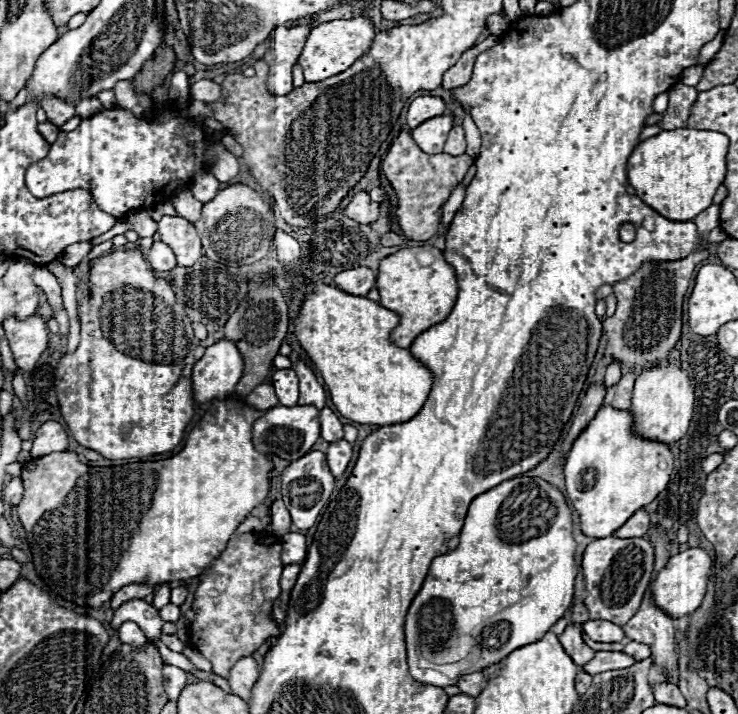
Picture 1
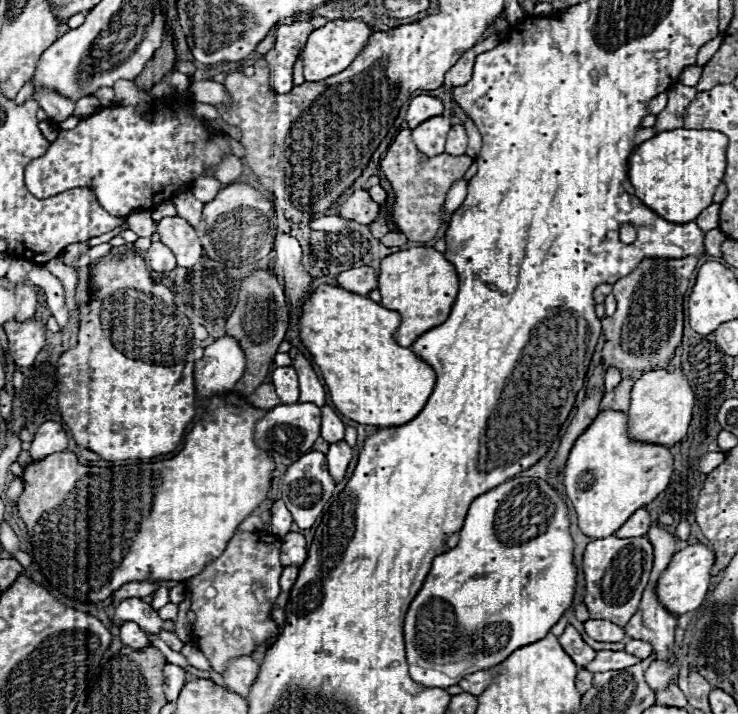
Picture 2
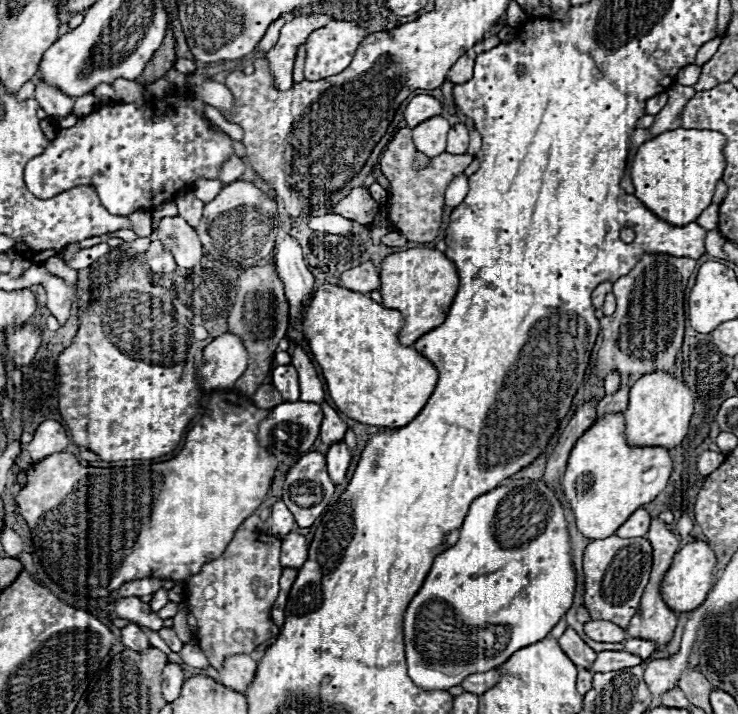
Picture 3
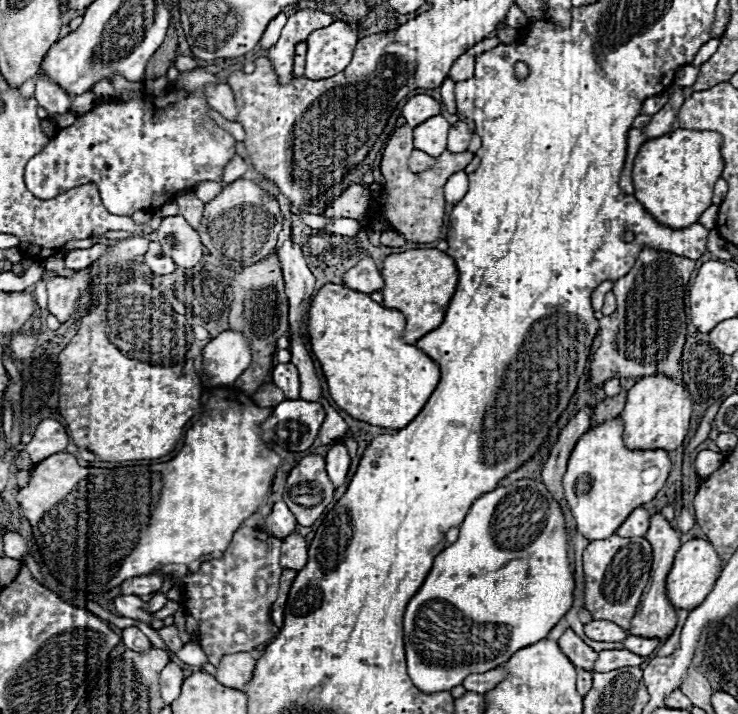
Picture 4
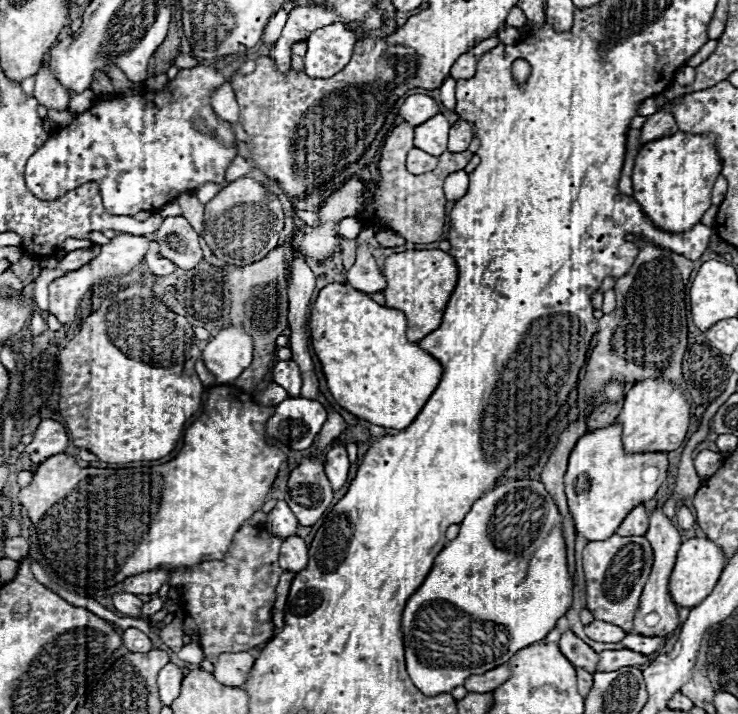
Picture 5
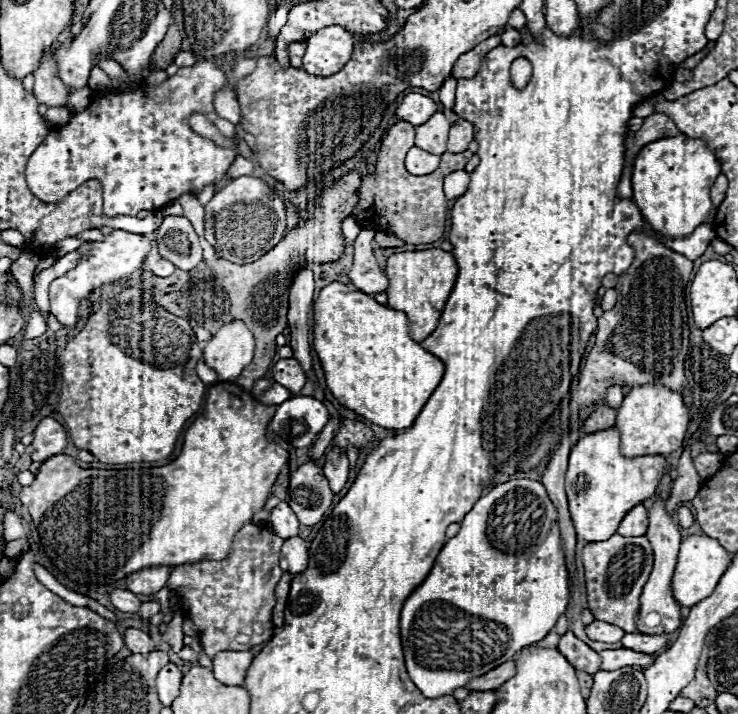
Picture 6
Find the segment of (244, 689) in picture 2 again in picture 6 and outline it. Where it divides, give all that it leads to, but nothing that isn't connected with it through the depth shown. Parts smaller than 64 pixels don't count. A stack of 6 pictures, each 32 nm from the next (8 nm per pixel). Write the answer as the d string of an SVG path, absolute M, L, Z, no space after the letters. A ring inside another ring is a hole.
M220 652L214 656L214 676L224 682L226 686L242 686L248 666L252 664L252 654L244 652Z

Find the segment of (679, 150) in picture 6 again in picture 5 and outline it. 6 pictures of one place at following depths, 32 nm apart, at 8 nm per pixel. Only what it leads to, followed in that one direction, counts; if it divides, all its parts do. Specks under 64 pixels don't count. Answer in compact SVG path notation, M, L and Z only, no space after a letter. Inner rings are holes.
M678 130L672 136L646 142L640 148L632 172L634 198L658 228L686 232L698 224L704 212L712 206L712 186L720 172L722 160L716 150L716 136Z

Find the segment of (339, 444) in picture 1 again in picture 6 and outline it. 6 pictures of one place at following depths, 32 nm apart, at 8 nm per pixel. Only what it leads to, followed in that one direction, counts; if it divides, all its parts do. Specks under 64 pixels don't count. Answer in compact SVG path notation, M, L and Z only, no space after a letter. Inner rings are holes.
M330 450L326 454L326 462L324 462L324 476L328 478L330 482L330 488L332 492L340 492L346 484L346 478L348 478L348 458L346 458L346 452L344 450Z

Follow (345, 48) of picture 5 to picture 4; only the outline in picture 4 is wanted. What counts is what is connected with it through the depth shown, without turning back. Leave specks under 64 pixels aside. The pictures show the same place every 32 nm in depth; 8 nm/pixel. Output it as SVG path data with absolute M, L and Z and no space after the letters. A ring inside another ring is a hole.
M336 20L320 30L314 30L306 40L306 78L330 78L344 70L350 64L354 48L360 38L362 28L342 20Z

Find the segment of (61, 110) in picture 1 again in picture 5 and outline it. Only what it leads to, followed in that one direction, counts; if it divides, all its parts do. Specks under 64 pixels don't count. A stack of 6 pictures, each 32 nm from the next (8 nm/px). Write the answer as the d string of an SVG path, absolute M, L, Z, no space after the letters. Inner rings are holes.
M42 66L36 74L36 90L34 98L40 106L46 106L48 110L68 110L70 94L68 90L50 74L46 66Z

